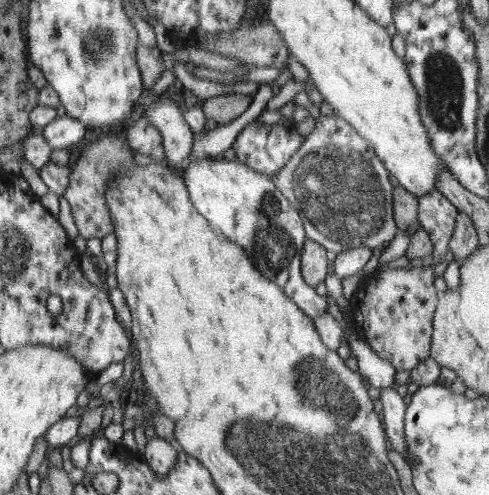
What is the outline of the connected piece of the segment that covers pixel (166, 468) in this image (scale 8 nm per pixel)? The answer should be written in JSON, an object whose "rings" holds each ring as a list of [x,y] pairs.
{"rings":[[[155,435],[154,439],[147,443],[142,457],[156,475],[166,477],[176,465],[179,452],[179,448],[173,442]]]}

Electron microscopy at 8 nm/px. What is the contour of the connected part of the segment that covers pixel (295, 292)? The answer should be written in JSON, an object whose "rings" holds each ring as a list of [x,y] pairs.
{"rings":[[[214,157],[188,162],[181,173],[199,213],[232,242],[239,243],[260,273],[279,284],[306,316],[314,318],[328,313],[326,295],[318,295],[315,287],[306,284],[301,273],[302,247],[307,236],[300,214],[271,177],[238,159],[217,160]]]}

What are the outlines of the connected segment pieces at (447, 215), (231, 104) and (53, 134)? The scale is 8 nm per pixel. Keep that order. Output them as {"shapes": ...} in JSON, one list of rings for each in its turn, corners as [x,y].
{"shapes":[[[[438,189],[419,197],[418,221],[433,244],[435,264],[444,260],[459,210]]],[[[242,94],[216,96],[204,100],[202,110],[211,127],[227,125],[238,118],[251,105],[252,100],[252,96]]],[[[68,116],[56,117],[43,127],[42,136],[53,149],[71,148],[86,136],[87,126],[79,119]]]]}

